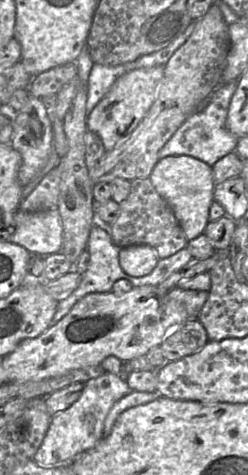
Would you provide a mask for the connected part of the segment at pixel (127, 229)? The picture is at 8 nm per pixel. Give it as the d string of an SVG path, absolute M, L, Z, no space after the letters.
M150 178L134 179L130 185L128 197L119 204L117 220L107 226L112 241L120 248L149 245L157 251L159 259L168 258L184 249L188 240L171 207L156 191Z

